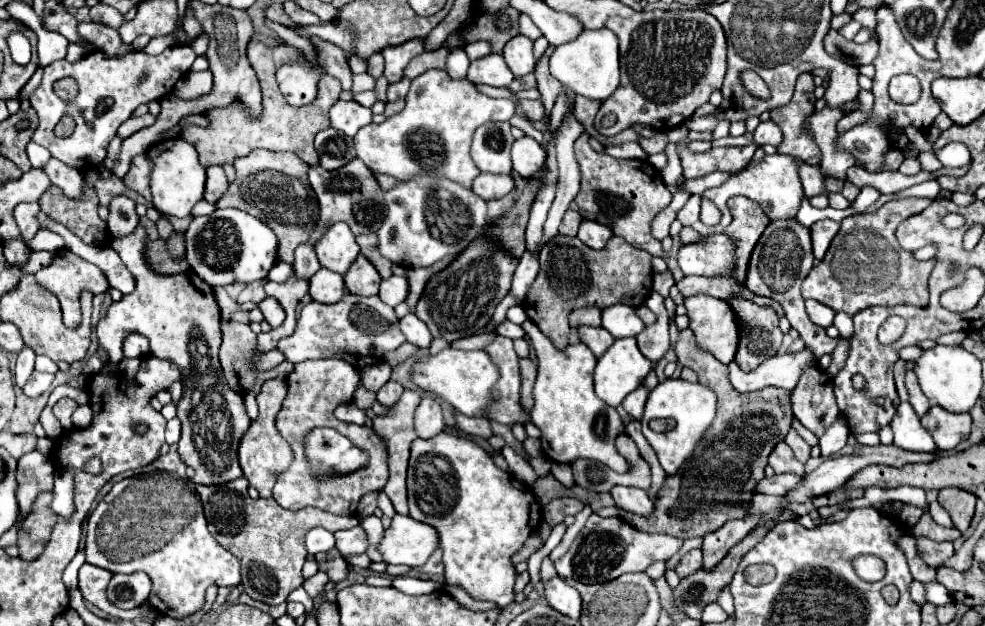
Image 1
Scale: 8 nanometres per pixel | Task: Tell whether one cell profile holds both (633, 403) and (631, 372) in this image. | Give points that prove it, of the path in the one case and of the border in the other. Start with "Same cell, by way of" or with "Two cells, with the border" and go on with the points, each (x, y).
Two cells, with the border (621, 405), (624, 398), (636, 390), (644, 381), (644, 378), (647, 378), (647, 375), (653, 371)

